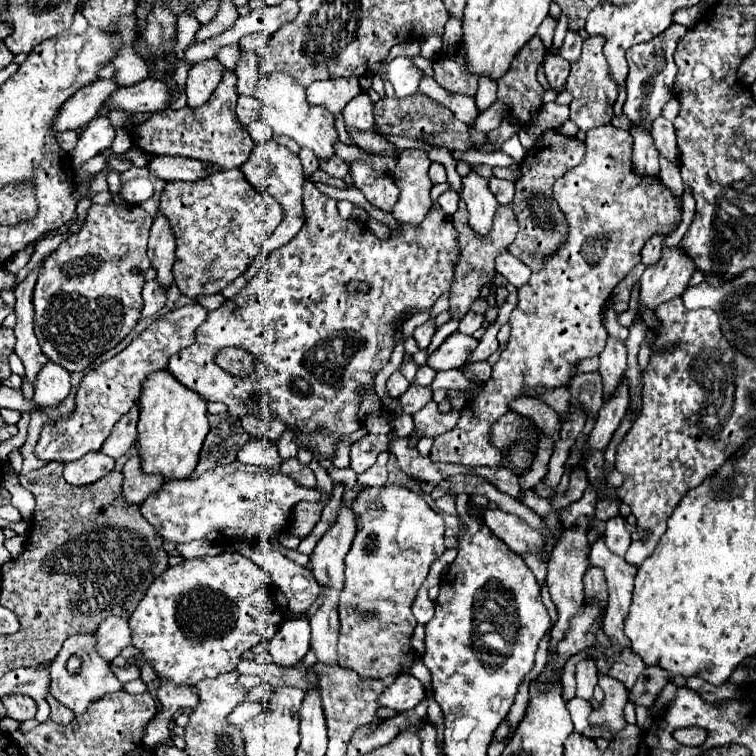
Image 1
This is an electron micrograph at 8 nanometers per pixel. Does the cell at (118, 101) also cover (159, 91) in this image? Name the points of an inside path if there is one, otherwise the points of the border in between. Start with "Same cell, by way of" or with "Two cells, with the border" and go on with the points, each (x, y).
Same cell, by way of (139, 98)

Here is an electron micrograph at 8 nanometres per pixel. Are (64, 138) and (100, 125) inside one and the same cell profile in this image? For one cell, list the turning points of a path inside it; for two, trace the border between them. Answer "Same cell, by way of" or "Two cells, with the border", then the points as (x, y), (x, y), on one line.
Two cells, with the border (70, 155), (76, 146), (78, 140), (78, 133)

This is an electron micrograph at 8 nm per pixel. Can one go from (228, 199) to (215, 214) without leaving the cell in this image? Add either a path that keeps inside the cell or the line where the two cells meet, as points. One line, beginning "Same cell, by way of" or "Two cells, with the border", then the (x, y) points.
Same cell, by way of (221, 211)

